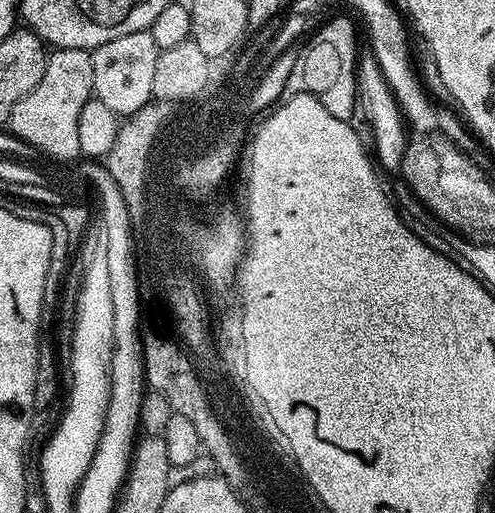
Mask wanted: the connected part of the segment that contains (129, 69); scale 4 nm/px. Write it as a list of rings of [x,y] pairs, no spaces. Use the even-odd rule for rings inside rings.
[[[141,29],[132,35],[120,35],[112,43],[104,43],[92,53],[92,75],[94,76],[94,97],[105,103],[119,118],[127,119],[148,106],[154,92],[152,78],[156,71],[156,59],[160,50],[147,30]]]

